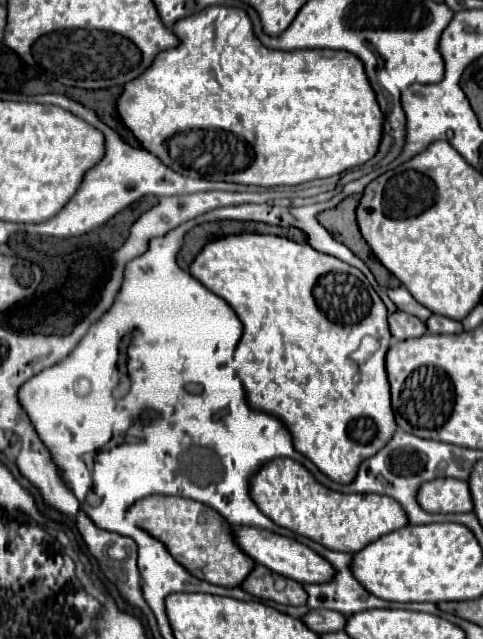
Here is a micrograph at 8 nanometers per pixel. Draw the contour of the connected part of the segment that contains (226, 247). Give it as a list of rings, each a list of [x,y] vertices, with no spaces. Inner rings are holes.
[[[259,233],[227,235],[223,239],[217,239],[217,241],[207,243],[201,249],[201,253],[193,259],[193,263],[189,267],[189,273],[197,281],[201,281],[209,291],[213,291],[221,299],[225,299],[231,305],[231,309],[237,313],[237,317],[241,319],[241,323],[243,323],[243,337],[239,339],[237,349],[235,349],[235,355],[229,361],[229,369],[233,371],[235,379],[241,379],[249,407],[251,409],[257,409],[257,411],[265,411],[265,413],[277,417],[287,427],[287,431],[291,433],[293,447],[301,455],[305,455],[309,461],[313,461],[317,465],[317,469],[321,473],[325,473],[331,481],[351,483],[353,477],[357,475],[357,469],[359,469],[361,461],[369,459],[373,453],[377,453],[379,449],[383,449],[383,445],[389,441],[389,437],[393,437],[393,433],[397,429],[395,417],[393,417],[393,411],[391,411],[391,405],[389,405],[389,381],[387,381],[387,373],[385,373],[385,353],[387,353],[389,341],[391,341],[391,333],[389,333],[389,325],[387,325],[387,309],[385,309],[383,301],[379,299],[379,295],[369,285],[367,277],[359,269],[355,269],[355,267],[339,261],[337,257],[323,255],[323,253],[315,251],[313,247],[309,247],[305,243],[295,243],[295,241],[289,241],[285,237],[259,235]],[[365,335],[377,337],[379,343],[381,343],[381,349],[367,363],[357,365],[357,363],[353,363],[349,359],[349,353],[353,353],[359,347],[359,341]]]

